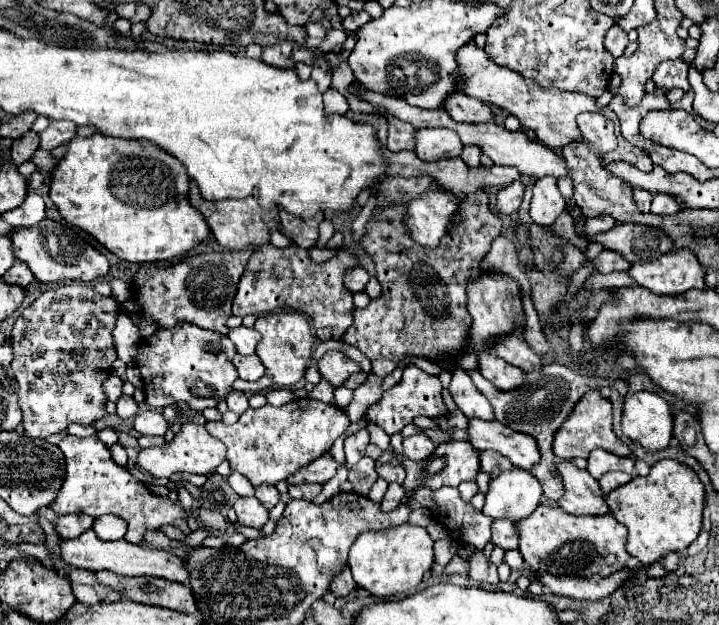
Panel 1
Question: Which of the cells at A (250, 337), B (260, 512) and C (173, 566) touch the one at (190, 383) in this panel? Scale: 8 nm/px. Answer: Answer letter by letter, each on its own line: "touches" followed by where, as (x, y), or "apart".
A: touches (232, 343)
B: apart
C: apart

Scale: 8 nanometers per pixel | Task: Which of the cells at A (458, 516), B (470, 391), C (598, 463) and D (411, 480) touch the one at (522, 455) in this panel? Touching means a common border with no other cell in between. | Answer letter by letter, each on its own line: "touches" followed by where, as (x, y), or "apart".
A: apart
B: touches (482, 419)
C: apart
D: touches (472, 446)

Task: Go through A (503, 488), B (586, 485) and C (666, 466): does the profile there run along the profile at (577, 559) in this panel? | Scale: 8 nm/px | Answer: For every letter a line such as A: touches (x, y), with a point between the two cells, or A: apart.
A: touches (529, 515)
B: touches (581, 514)
C: touches (625, 535)

